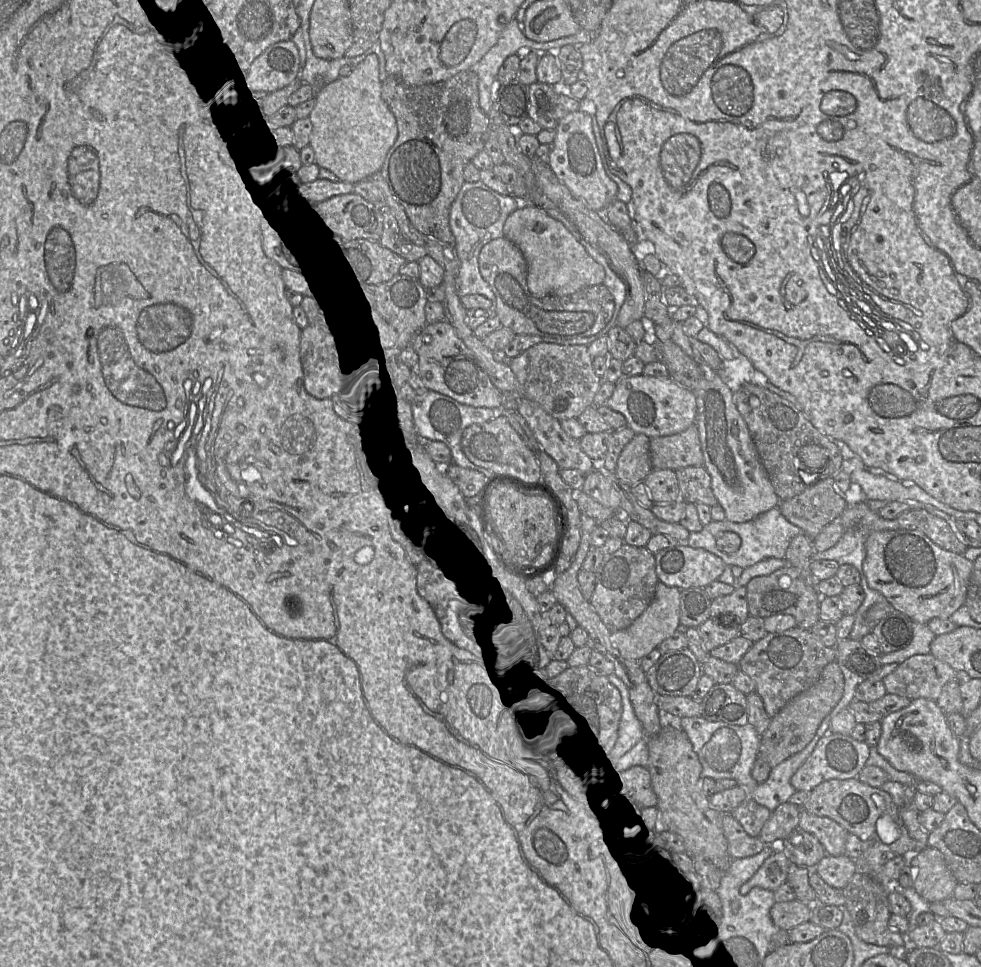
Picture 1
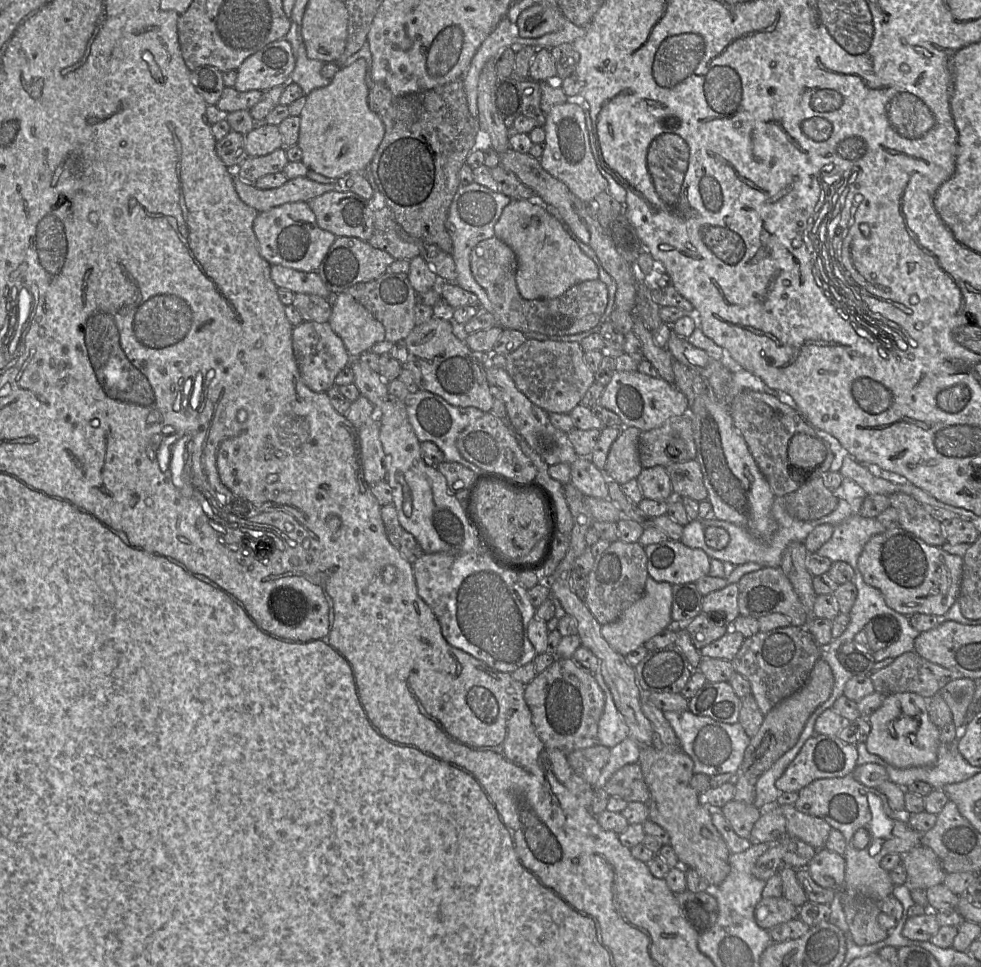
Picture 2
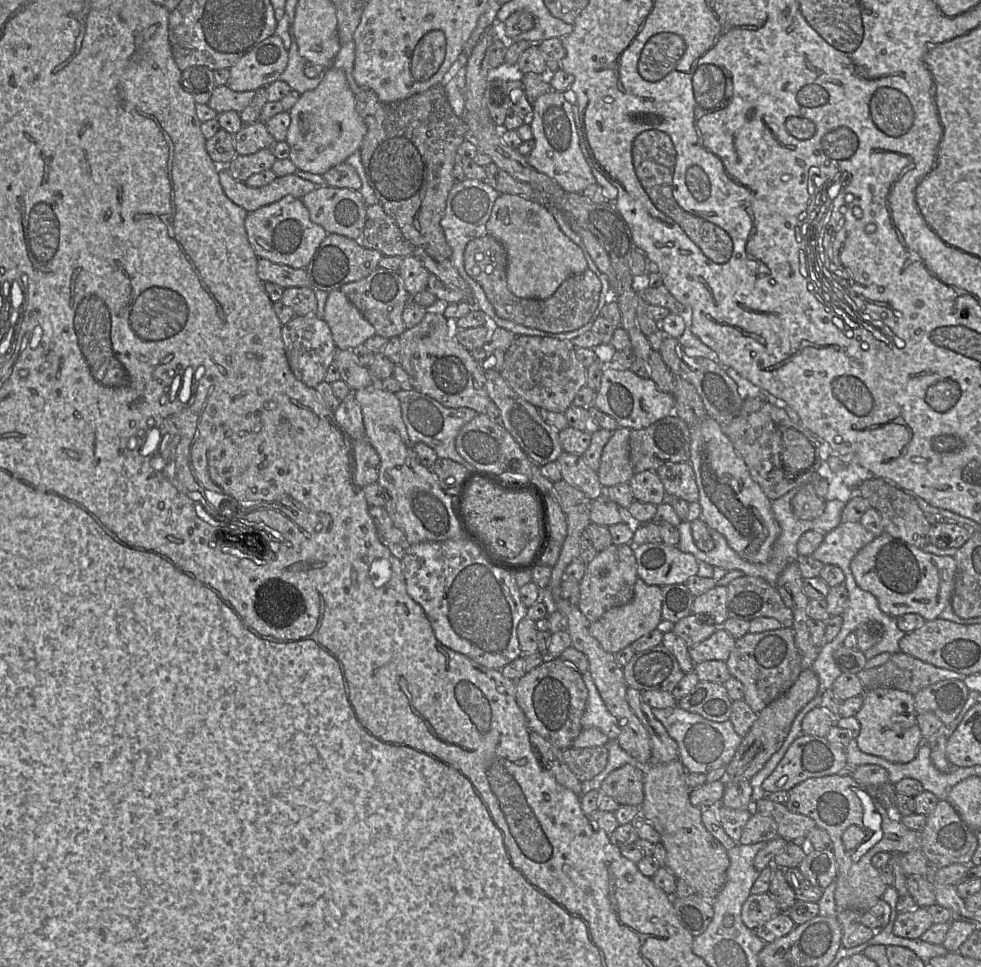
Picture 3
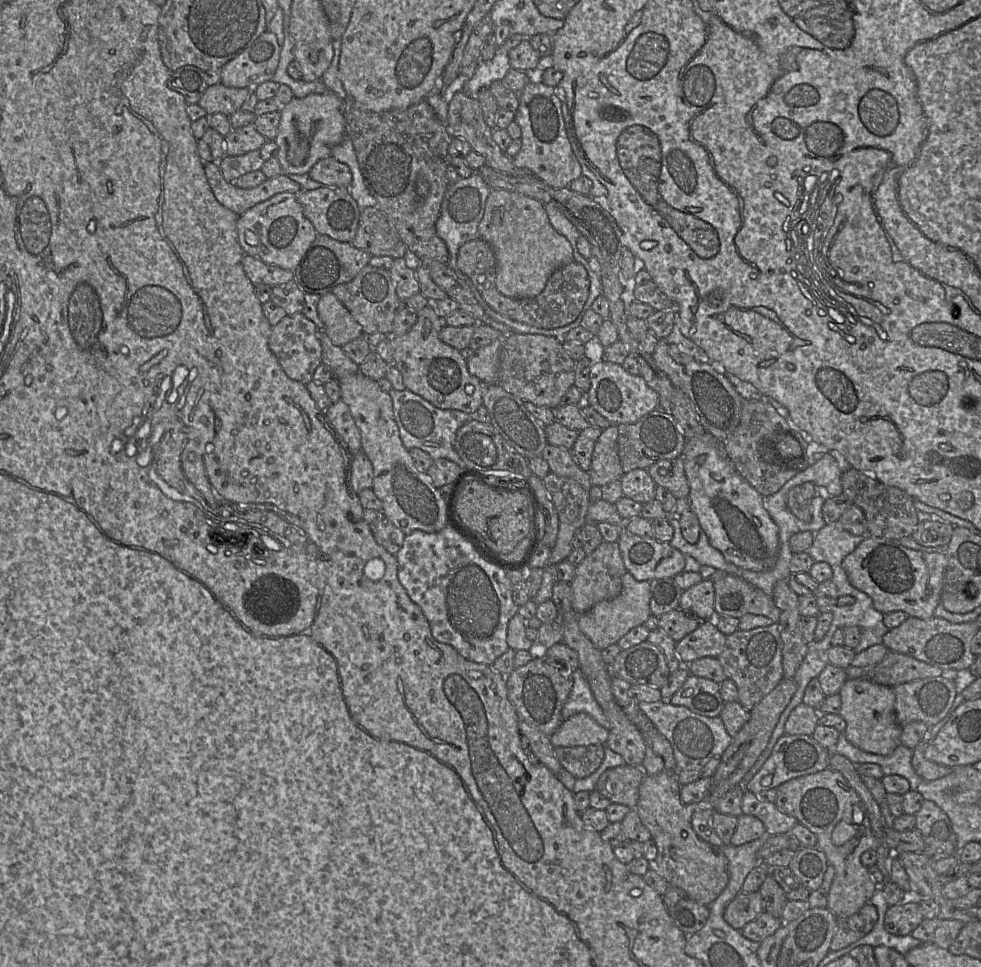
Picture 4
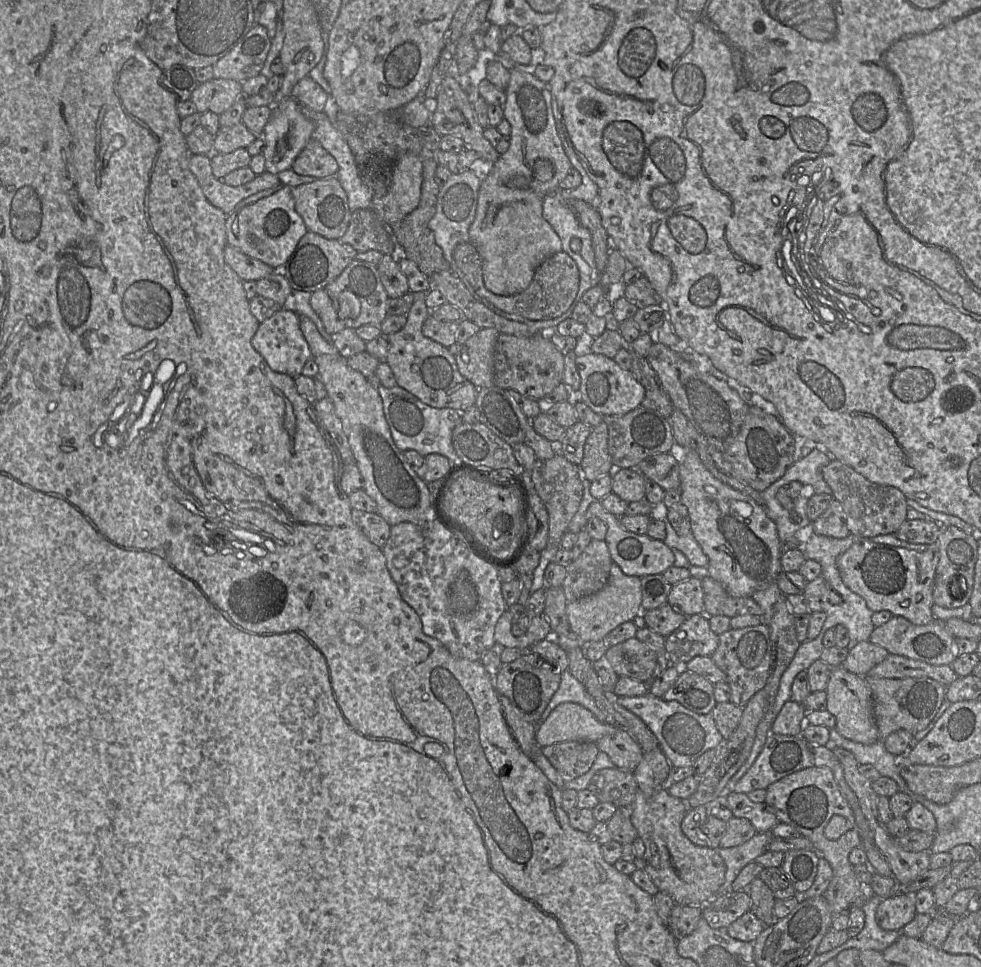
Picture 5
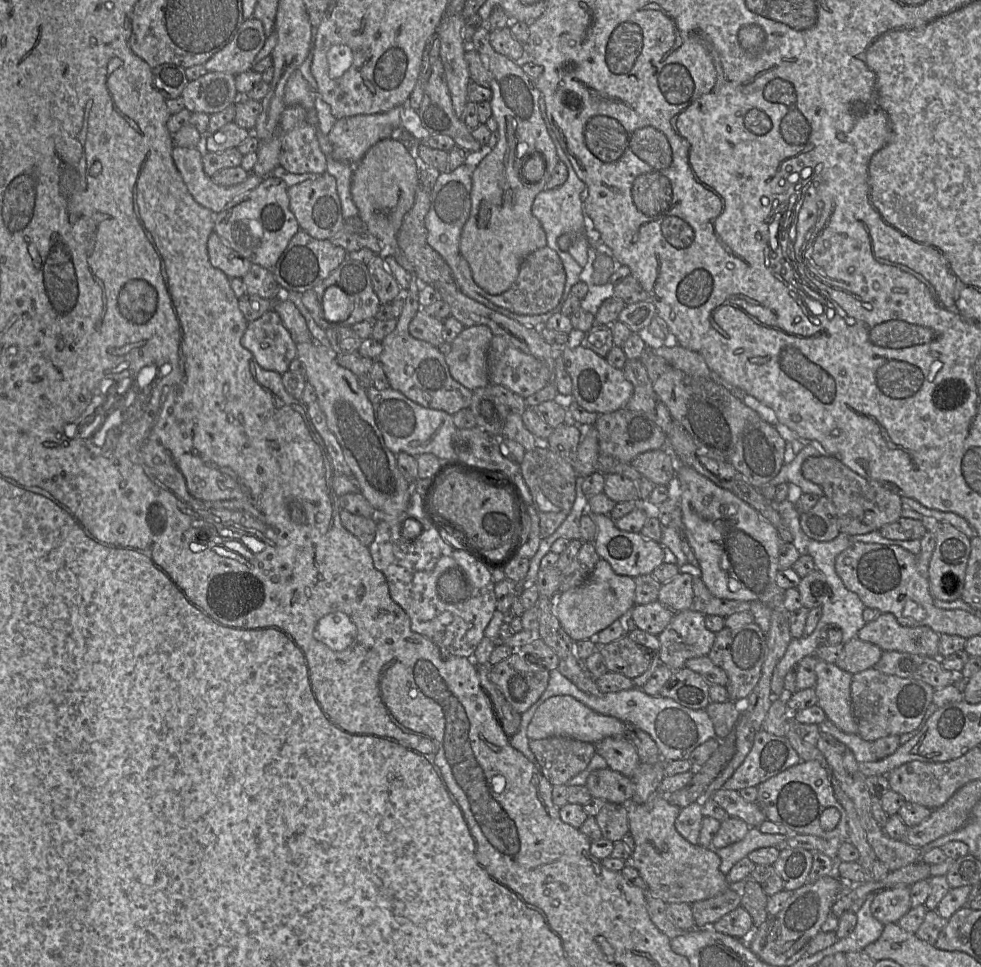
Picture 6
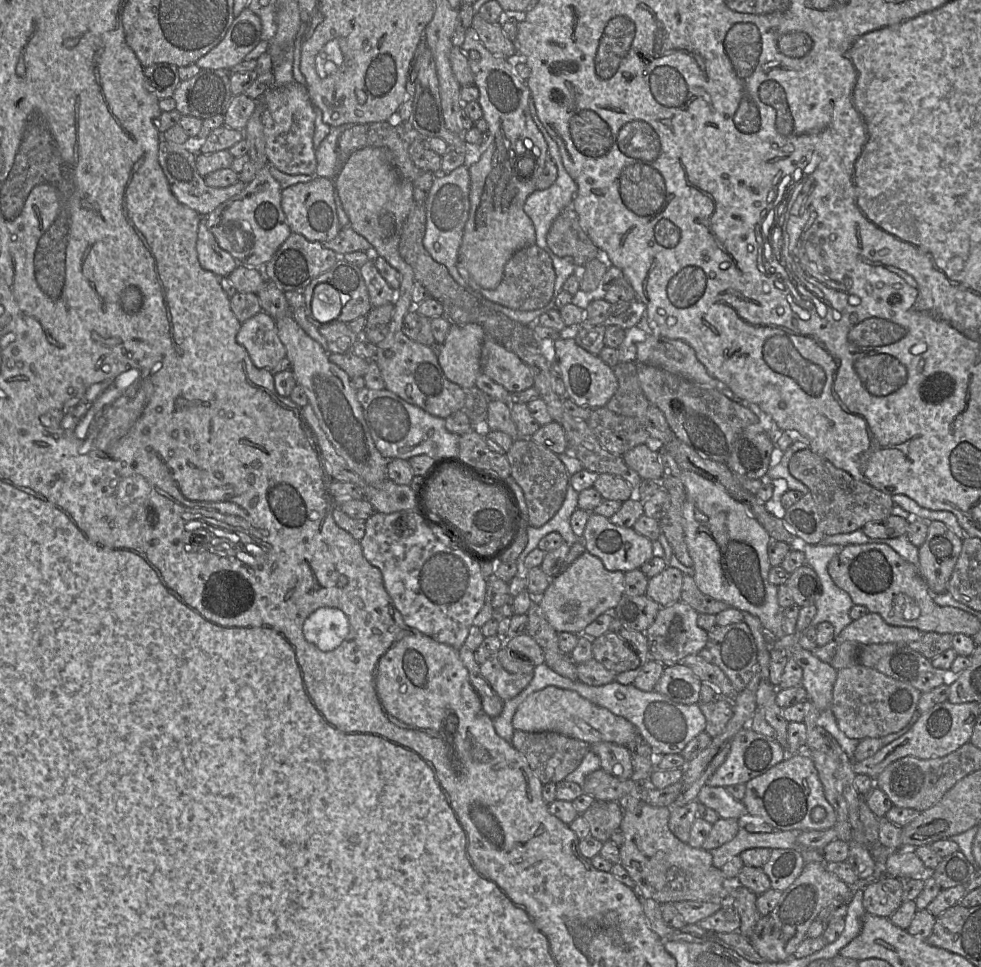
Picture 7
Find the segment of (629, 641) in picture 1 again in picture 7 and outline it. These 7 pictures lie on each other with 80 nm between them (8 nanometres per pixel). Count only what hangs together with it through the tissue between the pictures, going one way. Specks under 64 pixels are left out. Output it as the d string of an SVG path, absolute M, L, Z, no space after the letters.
M585 551L560 574L552 577L549 587L539 597L539 606L547 621L558 633L569 632L578 636L582 635L588 625L614 608L625 594L624 575L624 572L607 570L599 558Z

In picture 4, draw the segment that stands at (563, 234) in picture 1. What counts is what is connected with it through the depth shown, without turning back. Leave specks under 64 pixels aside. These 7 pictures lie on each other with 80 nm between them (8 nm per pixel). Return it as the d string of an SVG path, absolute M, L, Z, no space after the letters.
M501 189L489 193L479 237L493 249L496 258L496 287L511 298L539 295L558 268L575 261L570 242L549 221L544 204L537 199Z

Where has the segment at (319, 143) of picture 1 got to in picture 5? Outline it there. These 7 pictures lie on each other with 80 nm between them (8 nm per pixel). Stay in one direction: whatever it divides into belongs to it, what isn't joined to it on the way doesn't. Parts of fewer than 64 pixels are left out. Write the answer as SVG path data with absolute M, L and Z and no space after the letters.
M290 96L277 104L261 134L264 140L262 153L265 158L265 171L278 174L283 170L292 169L296 158L313 138L314 130L314 120L295 98Z

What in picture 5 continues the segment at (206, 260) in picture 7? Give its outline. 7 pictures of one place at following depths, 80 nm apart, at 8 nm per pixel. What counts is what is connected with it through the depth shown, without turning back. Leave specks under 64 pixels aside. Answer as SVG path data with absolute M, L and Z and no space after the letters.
M229 244L225 247L224 258L226 263L247 283L251 290L251 285L275 272L271 266L262 261L252 258Z

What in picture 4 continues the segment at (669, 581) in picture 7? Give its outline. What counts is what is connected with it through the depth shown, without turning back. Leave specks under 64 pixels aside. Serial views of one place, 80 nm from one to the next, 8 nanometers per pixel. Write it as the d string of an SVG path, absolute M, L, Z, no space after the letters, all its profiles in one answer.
M711 580L700 583L683 591L679 610L699 620L714 620L717 616L714 610L715 592Z

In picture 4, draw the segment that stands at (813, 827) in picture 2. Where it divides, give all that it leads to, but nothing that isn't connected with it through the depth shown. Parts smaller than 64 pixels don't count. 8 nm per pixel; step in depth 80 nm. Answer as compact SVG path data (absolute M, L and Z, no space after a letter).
M749 791L743 794L741 809L743 814L754 816L763 822L767 836L786 834L799 824L794 817L780 811L775 803L760 801Z

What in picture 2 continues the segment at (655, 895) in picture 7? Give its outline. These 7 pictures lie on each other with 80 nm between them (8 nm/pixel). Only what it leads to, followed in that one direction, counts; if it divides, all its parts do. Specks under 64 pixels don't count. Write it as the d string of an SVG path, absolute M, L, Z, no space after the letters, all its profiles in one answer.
M679 746L641 749L640 764L650 791L646 803L648 820L660 825L669 835L670 846L684 870L694 870L712 887L717 887L730 872L729 855L721 834L712 822L712 809L699 802L699 793L690 785L694 775L693 760Z

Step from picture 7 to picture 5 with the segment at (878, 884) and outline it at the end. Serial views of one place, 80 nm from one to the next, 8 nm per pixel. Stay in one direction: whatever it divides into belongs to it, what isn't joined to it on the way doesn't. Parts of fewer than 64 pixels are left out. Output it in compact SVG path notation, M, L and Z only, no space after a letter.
M895 893L881 900L875 918L882 929L901 931L916 914L914 895Z

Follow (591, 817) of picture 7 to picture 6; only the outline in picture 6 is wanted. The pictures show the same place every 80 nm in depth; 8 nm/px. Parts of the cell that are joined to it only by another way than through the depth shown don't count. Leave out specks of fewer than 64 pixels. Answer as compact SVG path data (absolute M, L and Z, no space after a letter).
M607 802L595 819L605 839L612 842L621 841L625 835L629 834L626 805Z

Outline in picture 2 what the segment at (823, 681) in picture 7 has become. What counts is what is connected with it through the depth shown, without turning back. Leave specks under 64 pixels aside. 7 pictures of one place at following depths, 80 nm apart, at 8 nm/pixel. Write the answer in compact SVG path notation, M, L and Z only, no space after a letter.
M914 693L885 695L882 705L867 720L871 729L864 744L871 754L897 768L930 766L937 761L940 729L929 718L925 698Z

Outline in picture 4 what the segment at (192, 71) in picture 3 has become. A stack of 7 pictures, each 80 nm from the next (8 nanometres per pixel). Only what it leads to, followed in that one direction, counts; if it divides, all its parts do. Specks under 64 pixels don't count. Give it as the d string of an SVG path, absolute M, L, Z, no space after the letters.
M192 65L172 71L168 85L181 93L188 104L198 104L209 86L205 80L205 71Z

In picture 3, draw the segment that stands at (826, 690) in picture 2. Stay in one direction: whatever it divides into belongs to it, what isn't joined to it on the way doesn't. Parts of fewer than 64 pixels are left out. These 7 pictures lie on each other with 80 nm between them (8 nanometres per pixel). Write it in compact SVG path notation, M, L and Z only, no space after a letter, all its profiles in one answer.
M810 668L804 669L794 684L782 696L772 701L757 714L756 721L749 732L742 738L733 758L725 767L725 775L721 781L728 783L742 779L749 780L758 773L771 756L781 748L789 735L796 716L818 695L818 692L818 676Z

